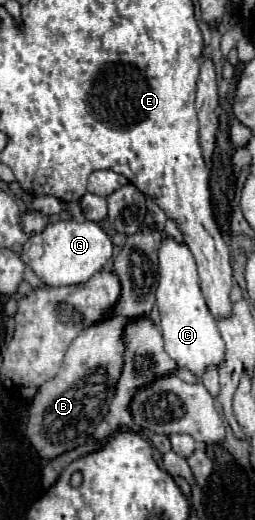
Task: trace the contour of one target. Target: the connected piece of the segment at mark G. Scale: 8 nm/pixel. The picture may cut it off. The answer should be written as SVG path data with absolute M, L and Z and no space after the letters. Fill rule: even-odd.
M58 221L48 225L40 235L32 235L22 251L22 261L48 285L48 287L60 287L60 285L78 285L86 283L94 273L98 273L106 261L112 257L112 241L102 231L98 223L92 221ZM38 245L42 247L42 255L38 259L28 257L28 247Z

